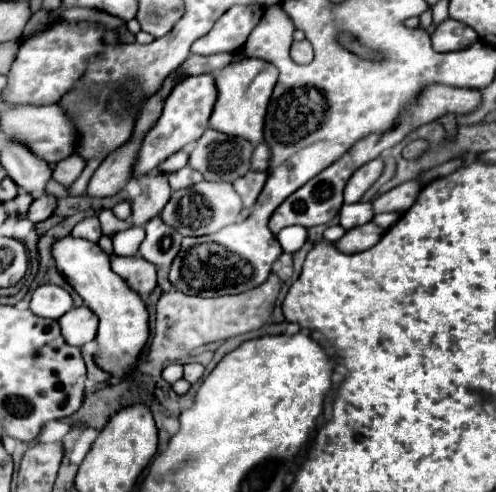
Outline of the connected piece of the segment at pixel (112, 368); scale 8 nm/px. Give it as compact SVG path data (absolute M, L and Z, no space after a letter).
M66 236L64 240L58 240L52 248L54 260L58 264L58 272L66 276L66 282L78 292L78 296L84 300L84 304L98 316L98 350L94 352L94 362L100 370L116 376L122 372L122 376L130 374L138 366L138 356L142 354L150 328L148 328L148 310L144 306L144 300L128 288L128 284L110 270L110 258L100 250L98 244Z

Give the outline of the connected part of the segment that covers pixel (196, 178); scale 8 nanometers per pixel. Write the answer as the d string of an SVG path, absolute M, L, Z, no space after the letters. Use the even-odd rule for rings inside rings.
M184 166L182 170L172 172L172 174L168 176L168 184L170 184L172 190L190 188L192 184L198 184L198 182L202 182L202 174L200 174L200 172L194 172L194 170L188 168L188 166Z

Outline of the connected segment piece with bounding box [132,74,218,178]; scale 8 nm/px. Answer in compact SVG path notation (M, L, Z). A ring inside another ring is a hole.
M198 74L198 76L188 76L184 78L180 84L174 86L172 94L168 96L162 116L158 118L156 126L144 136L136 162L134 162L134 178L144 176L146 172L154 170L160 166L160 162L164 162L168 156L176 154L178 150L182 150L184 146L196 142L202 132L208 128L208 120L210 120L210 112L214 110L214 100L218 98L218 90L214 88L214 74Z

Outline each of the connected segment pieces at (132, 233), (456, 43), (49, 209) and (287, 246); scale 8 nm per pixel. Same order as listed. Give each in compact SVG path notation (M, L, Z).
M130 226L130 228L112 236L114 254L116 256L134 256L138 252L138 246L142 244L142 240L144 240L144 228Z
M444 20L436 32L432 34L432 48L436 52L450 52L450 50L462 50L478 42L480 36L466 24L458 20Z
M42 194L40 198L36 198L36 200L32 202L32 206L30 206L30 210L28 210L28 220L36 224L36 222L42 222L42 220L50 218L50 216L54 214L54 210L56 210L56 202L58 202L56 196L52 196L52 194Z
M288 226L276 238L278 238L278 242L280 242L284 252L294 254L306 242L306 228L302 228L302 226Z

